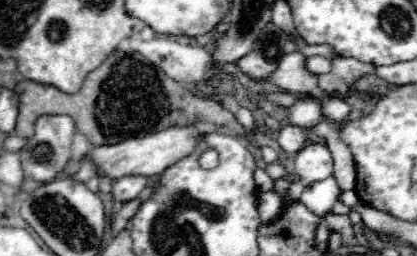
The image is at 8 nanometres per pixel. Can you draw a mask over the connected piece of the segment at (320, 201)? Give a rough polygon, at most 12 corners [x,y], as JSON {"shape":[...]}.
{"shape":[[335,178],[305,186],[299,200],[321,216],[339,200]]}

